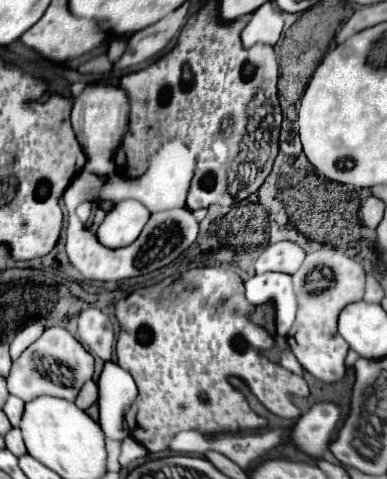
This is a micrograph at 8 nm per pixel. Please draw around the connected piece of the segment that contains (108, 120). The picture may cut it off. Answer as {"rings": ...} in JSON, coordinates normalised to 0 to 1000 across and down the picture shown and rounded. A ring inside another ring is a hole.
{"rings":[[[225,177],[214,186],[214,194],[189,215],[183,261],[225,328],[225,340],[214,349],[220,357],[245,361],[245,365],[276,365],[297,357],[297,349],[287,344],[287,332],[328,273],[328,257],[333,257],[333,211],[328,211],[328,198],[307,182]]]}

